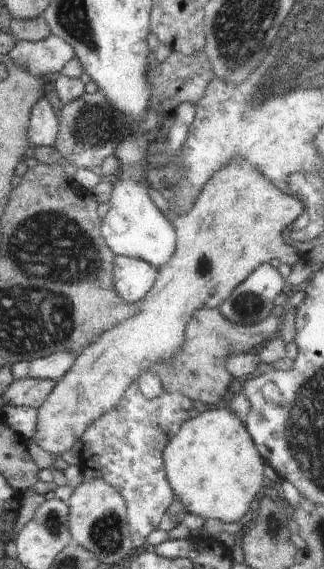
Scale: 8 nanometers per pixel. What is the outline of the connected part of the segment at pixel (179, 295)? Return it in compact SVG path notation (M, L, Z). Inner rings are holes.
M232 162L220 172L214 172L196 196L198 198L192 210L183 215L174 213L170 220L177 238L176 250L172 258L158 269L154 286L141 300L142 310L136 316L118 322L114 328L106 330L94 342L90 342L90 346L77 355L74 364L55 384L44 404L38 409L38 422L33 439L42 450L54 457L75 449L75 443L78 443L85 428L118 406L122 395L132 382L137 382L142 370L152 370L154 362L170 360L178 354L184 344L184 330L196 309L218 308L230 296L230 292L242 284L262 263L269 263L274 259L294 266L298 262L297 251L282 239L282 232L284 229L290 229L304 211L304 206L293 195L280 192L268 178L262 176L262 172L254 170L248 162Z

